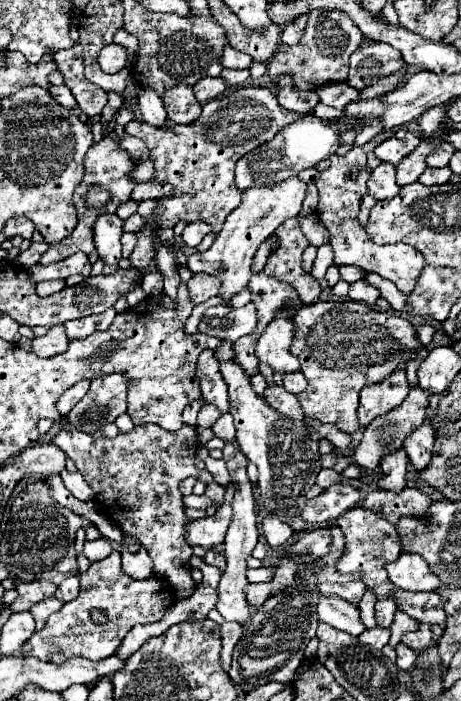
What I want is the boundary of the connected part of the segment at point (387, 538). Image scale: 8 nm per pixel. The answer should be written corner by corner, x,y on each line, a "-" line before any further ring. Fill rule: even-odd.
363,507
349,509
347,513
343,513
337,519
337,523
343,529
345,541
347,541
347,549
337,563
337,571
341,571
341,573
361,573
363,575
363,583
377,595
377,603
375,603
377,625
389,627
393,623
393,615
395,615
397,607
395,607
395,601
391,599
393,583
387,579
385,563
395,561
401,553
401,541
399,541
399,533
395,529
395,525
387,523
387,519
375,515
373,511
367,511

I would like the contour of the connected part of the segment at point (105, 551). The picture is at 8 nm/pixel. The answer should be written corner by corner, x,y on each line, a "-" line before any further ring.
101,537
101,539
97,539
97,541
87,541
85,547
83,547
83,553
85,553
85,557
87,557
91,563
105,559
107,555
111,555
111,551
113,551
113,545
111,545
111,541
105,539
105,537

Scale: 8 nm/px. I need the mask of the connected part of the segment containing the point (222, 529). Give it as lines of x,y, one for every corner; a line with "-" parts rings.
221,505
217,515
191,521
187,525
187,543
201,545
205,551
219,547
225,541
225,533
231,521
231,505

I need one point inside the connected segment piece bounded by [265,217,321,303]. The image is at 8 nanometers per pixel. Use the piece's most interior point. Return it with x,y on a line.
285,264

